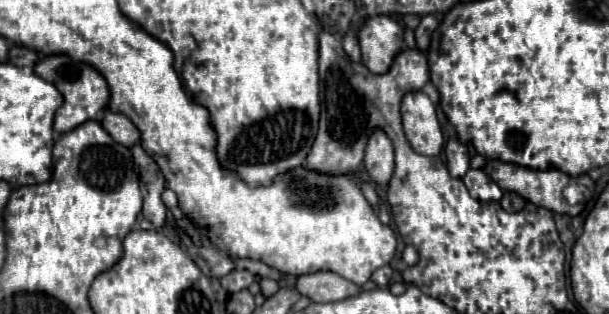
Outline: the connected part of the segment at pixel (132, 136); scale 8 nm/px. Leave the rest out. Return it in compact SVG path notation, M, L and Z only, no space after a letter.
M105 112L103 120L101 120L101 126L115 138L115 142L131 148L135 144L139 144L141 140L141 134L139 130L133 126L133 122L123 116L123 114L115 114L115 112Z

